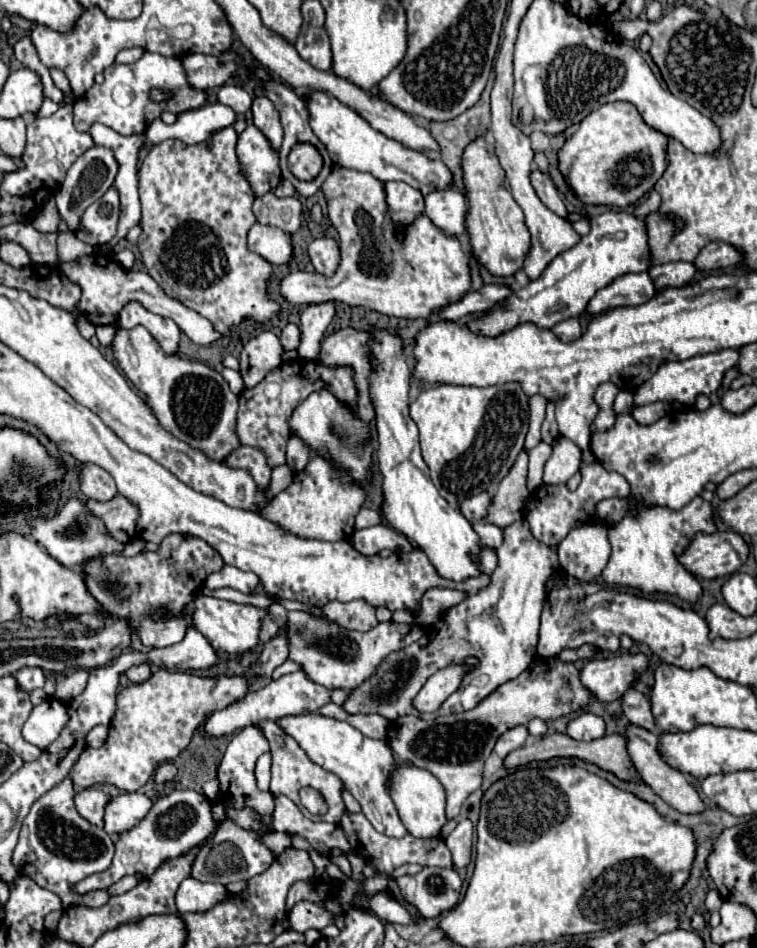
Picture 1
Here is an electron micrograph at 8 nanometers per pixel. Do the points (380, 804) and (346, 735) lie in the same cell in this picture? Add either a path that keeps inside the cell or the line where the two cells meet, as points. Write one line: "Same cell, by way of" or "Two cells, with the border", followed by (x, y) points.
Same cell, by way of (376, 774), (368, 769)

